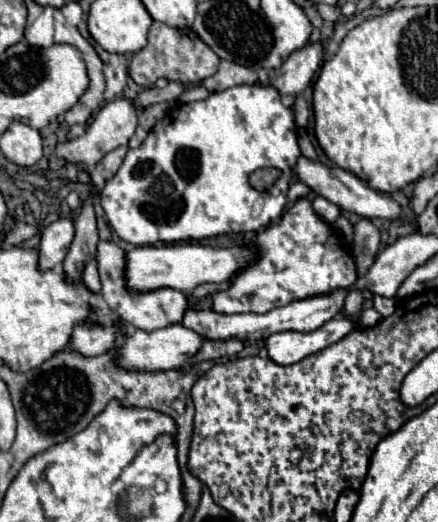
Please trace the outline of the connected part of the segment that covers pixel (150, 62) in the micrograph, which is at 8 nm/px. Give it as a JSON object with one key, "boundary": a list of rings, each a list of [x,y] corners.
{"boundary":[[[152,22],[152,28],[148,32],[148,44],[138,50],[130,64],[128,64],[128,74],[130,78],[144,86],[144,88],[152,88],[154,82],[158,78],[166,78],[166,80],[178,80],[184,84],[200,84],[204,78],[212,76],[218,68],[220,58],[198,38],[198,34],[194,34],[194,30],[178,30],[178,28],[170,28],[162,22]]]}

